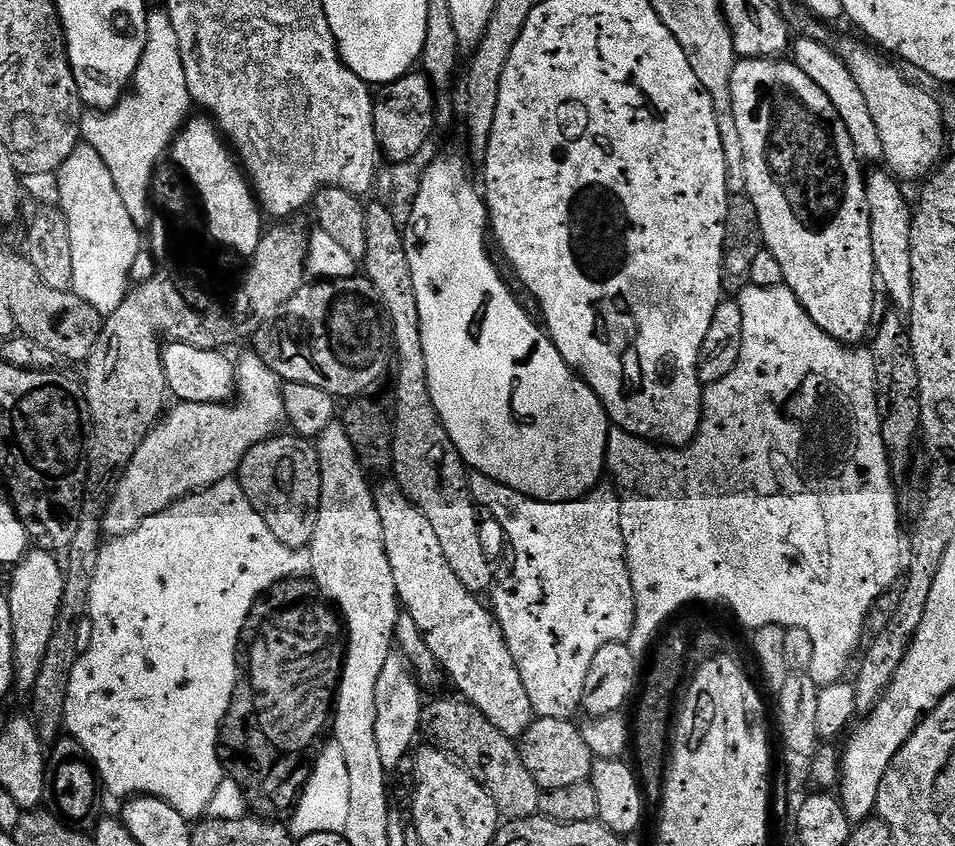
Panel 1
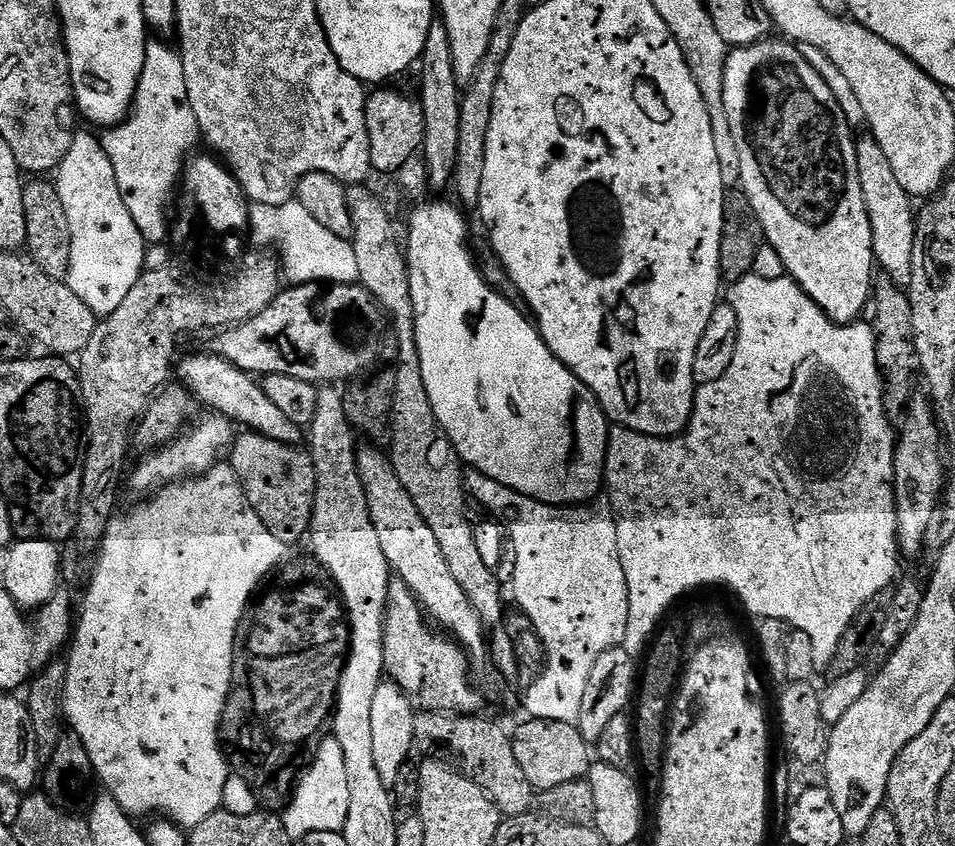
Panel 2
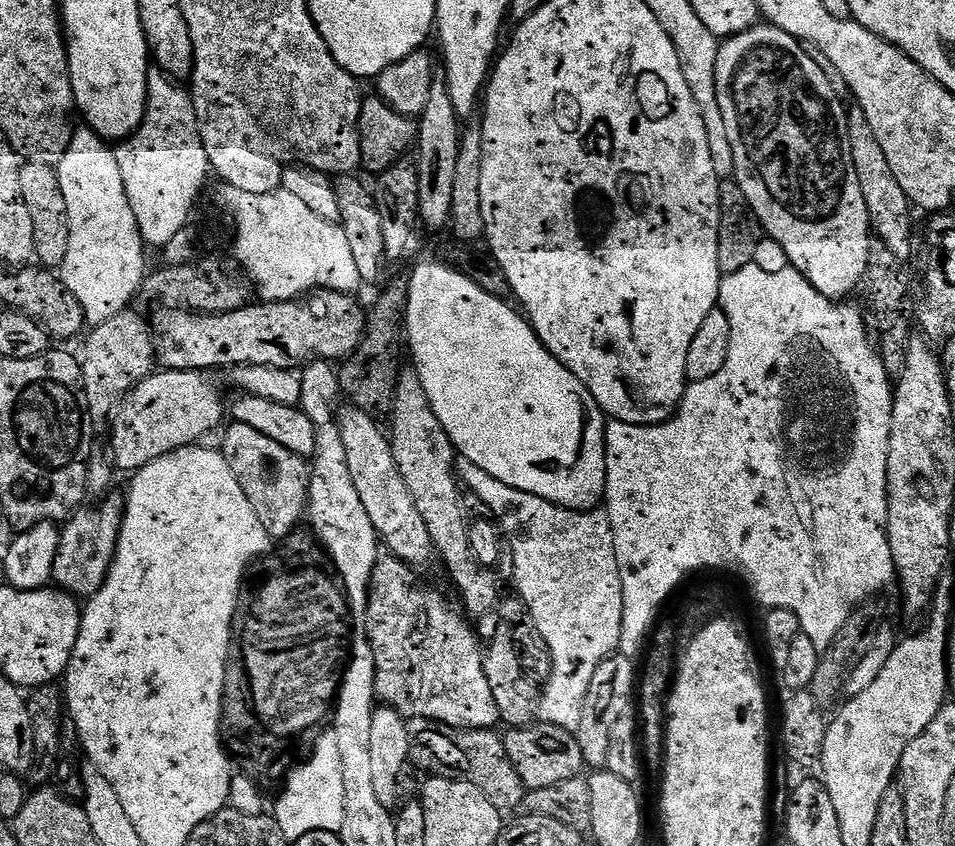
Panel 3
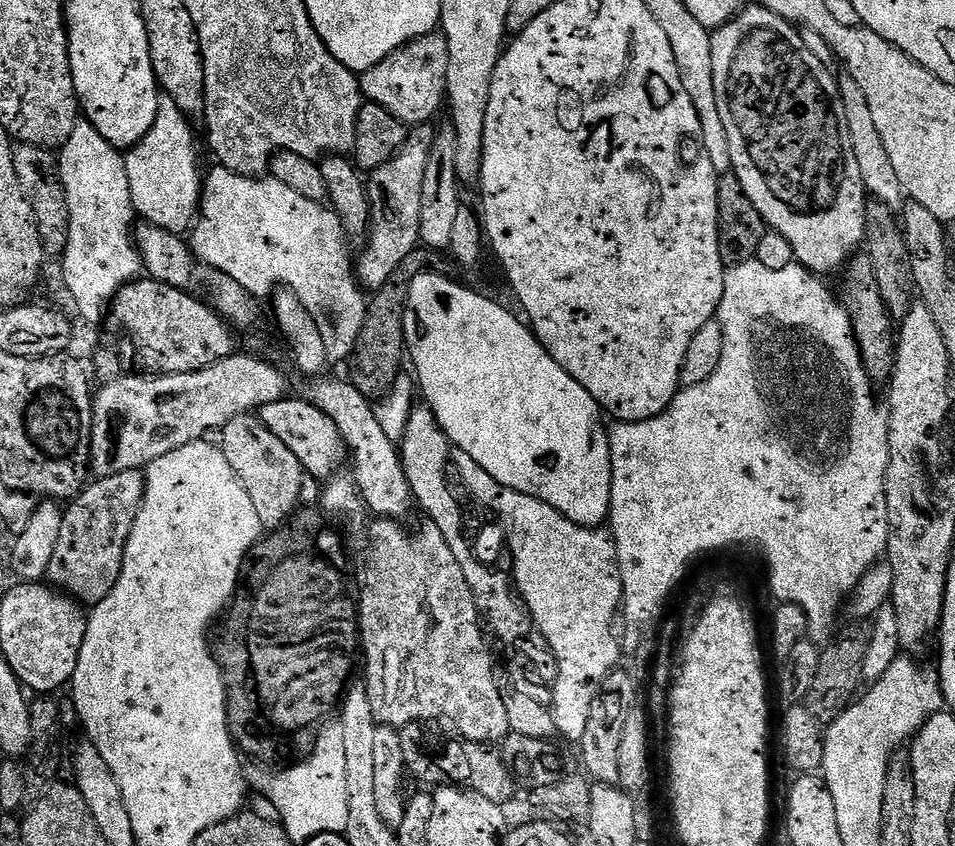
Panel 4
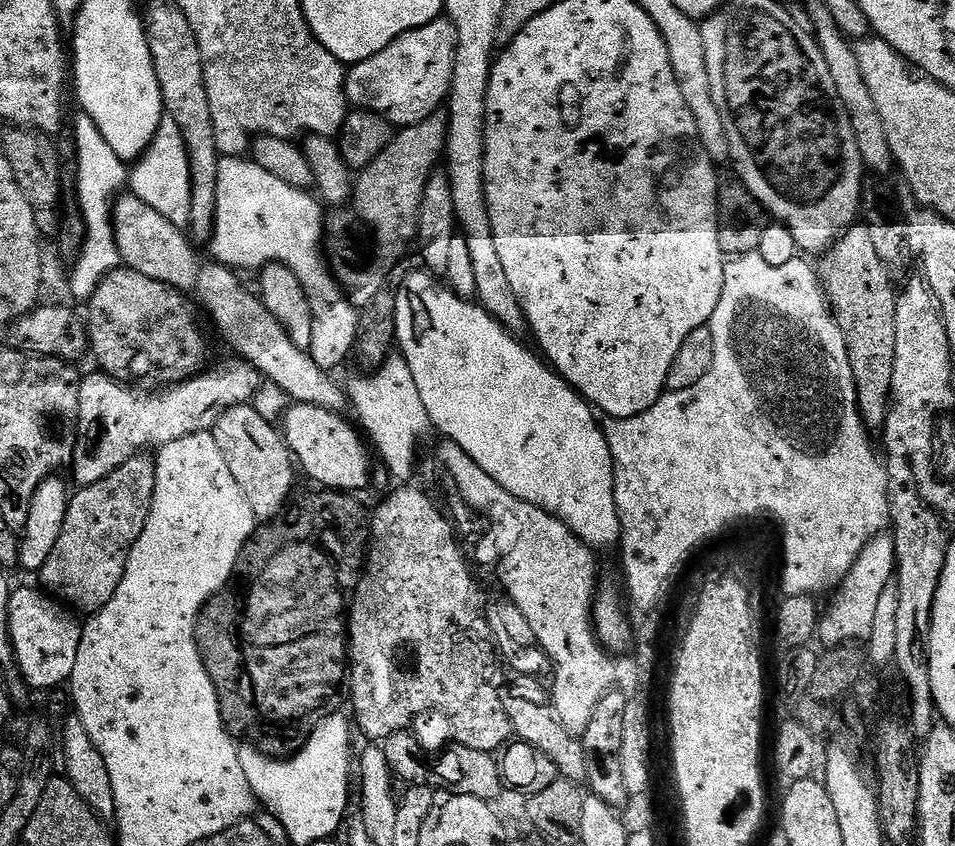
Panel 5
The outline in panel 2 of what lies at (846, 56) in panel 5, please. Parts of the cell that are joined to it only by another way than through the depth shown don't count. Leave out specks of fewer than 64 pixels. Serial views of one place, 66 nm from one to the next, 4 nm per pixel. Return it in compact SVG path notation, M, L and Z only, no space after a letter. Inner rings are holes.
M871 134L856 140L858 182L862 182L862 198L866 198L866 214L872 231L872 255L875 263L884 267L883 275L894 283L906 286L912 281L914 238L916 237L917 209L912 209L913 197L898 183L894 169Z

